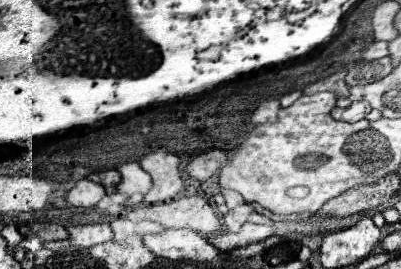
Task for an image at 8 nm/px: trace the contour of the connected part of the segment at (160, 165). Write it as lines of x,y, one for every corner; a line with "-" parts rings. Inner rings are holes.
154,151
140,159
140,165
152,175
152,189
144,197
144,203
164,203
178,197
184,189
182,179
182,161
178,155
162,151

